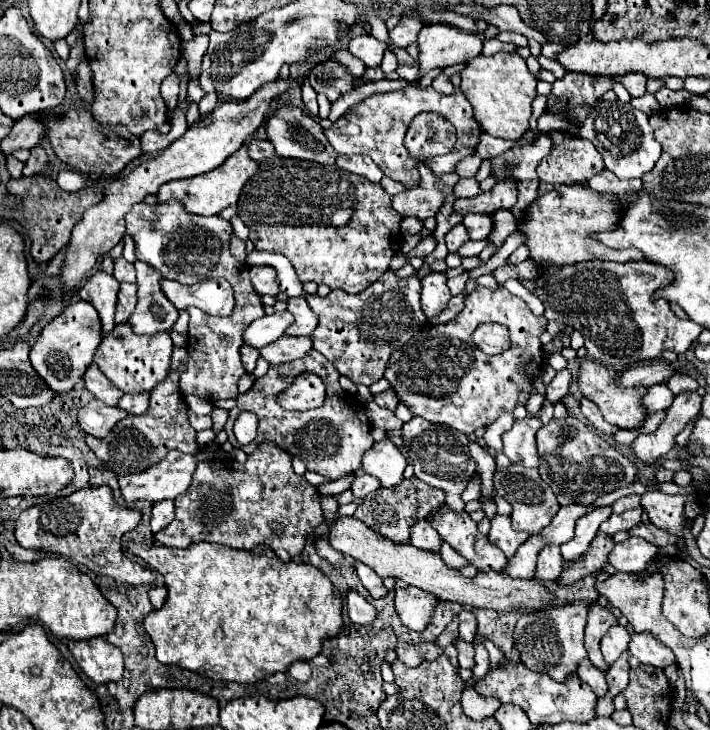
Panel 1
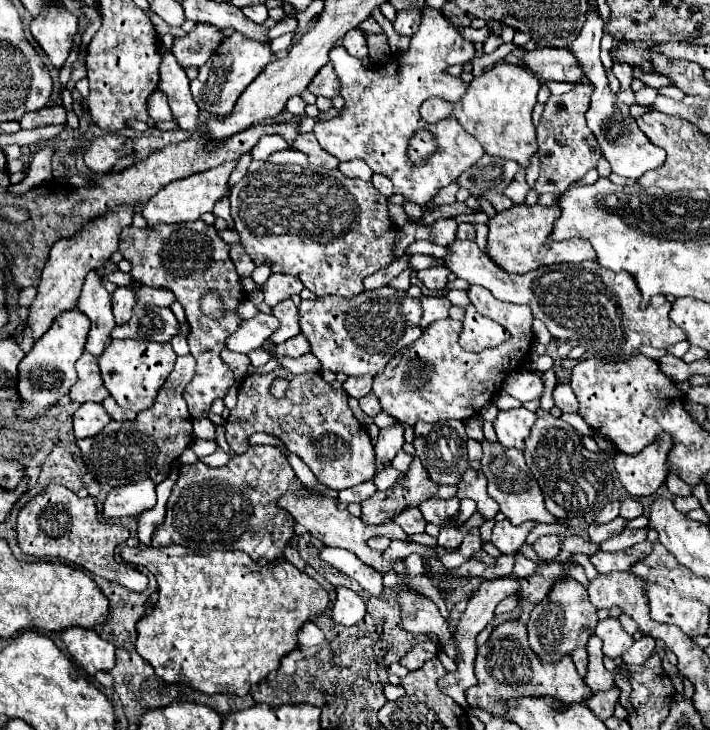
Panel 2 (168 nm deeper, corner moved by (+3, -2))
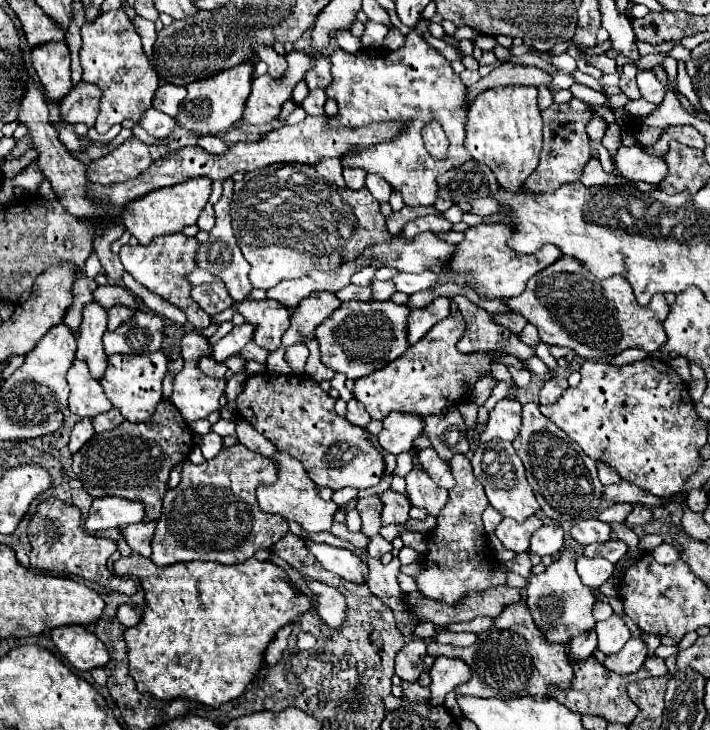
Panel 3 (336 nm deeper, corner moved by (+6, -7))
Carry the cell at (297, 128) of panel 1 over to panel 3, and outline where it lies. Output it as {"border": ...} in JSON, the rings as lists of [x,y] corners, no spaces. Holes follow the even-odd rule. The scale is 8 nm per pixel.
{"border":[[[326,158],[326,160],[320,160],[316,166],[316,172],[330,184],[336,184],[340,188],[346,188],[346,182],[342,178],[342,164],[340,160],[334,160],[334,158]]]}

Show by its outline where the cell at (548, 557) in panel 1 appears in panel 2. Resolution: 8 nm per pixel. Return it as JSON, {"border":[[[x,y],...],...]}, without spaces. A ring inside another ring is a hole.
{"border":[[[545,535],[533,543],[533,549],[541,561],[551,563],[559,555],[559,543],[561,539],[557,535]]]}

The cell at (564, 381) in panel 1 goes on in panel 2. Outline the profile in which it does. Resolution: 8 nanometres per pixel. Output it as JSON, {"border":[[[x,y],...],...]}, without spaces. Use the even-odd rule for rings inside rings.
{"border":[[[519,369],[519,371],[513,371],[505,379],[503,391],[509,393],[511,397],[519,399],[521,403],[525,403],[531,399],[539,399],[543,395],[543,381],[537,373],[527,371],[527,369]]]}

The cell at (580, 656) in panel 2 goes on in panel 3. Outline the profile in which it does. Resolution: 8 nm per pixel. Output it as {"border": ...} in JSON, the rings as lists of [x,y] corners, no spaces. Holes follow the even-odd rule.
{"border":[[[588,632],[584,636],[574,636],[574,640],[570,640],[570,652],[576,656],[574,660],[584,660],[588,656],[592,656],[592,652],[596,650],[596,632]]]}

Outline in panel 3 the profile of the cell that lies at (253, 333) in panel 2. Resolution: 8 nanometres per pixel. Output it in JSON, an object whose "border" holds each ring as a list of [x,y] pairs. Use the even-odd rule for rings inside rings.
{"border":[[[240,324],[240,326],[234,326],[222,340],[218,340],[212,348],[212,356],[216,362],[224,362],[228,356],[240,352],[250,340],[252,340],[252,334],[254,334],[254,326],[252,324]]]}

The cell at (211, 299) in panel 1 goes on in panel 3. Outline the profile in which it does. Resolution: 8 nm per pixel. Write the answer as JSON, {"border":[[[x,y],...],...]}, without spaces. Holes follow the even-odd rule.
{"border":[[[106,284],[106,286],[98,286],[94,290],[94,300],[98,304],[102,304],[104,310],[116,306],[116,304],[124,304],[124,306],[130,306],[130,308],[138,308],[138,300],[136,296],[132,296],[126,288],[122,286],[112,286],[112,284]]]}

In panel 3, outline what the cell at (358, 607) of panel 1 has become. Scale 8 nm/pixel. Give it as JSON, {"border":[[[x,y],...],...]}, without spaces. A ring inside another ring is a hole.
{"border":[[[306,580],[308,588],[312,592],[312,596],[316,598],[316,612],[320,614],[320,618],[330,626],[330,628],[338,628],[342,626],[344,618],[346,618],[346,602],[344,596],[328,586],[322,584],[318,580]]]}

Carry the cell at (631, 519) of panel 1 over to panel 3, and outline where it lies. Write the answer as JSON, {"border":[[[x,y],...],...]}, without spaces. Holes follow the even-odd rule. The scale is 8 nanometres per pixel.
{"border":[[[582,520],[582,522],[576,522],[570,530],[572,538],[586,546],[586,544],[594,544],[594,542],[606,542],[610,538],[610,526],[606,522],[600,522],[600,520]]]}

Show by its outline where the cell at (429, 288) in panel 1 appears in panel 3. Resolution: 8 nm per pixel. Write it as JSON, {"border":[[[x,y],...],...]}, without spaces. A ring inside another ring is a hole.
{"border":[[[426,270],[422,274],[396,274],[392,278],[396,290],[404,292],[408,296],[414,294],[414,292],[420,292],[420,290],[428,290],[436,280],[438,280],[438,276],[430,270]]]}

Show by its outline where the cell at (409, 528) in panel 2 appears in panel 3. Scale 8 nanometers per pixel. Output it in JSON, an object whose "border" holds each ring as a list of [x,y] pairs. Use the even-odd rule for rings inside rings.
{"border":[[[386,490],[380,494],[380,500],[382,500],[382,526],[404,524],[408,520],[410,502],[406,496],[394,490]]]}

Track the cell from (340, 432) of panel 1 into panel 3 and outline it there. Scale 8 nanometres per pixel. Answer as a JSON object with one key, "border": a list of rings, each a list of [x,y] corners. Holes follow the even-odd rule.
{"border":[[[256,374],[246,380],[244,392],[236,402],[238,416],[248,420],[278,450],[302,462],[314,484],[340,490],[344,486],[368,488],[380,482],[386,468],[384,456],[370,442],[364,428],[352,426],[336,414],[334,398],[330,398],[316,380],[304,374]]]}

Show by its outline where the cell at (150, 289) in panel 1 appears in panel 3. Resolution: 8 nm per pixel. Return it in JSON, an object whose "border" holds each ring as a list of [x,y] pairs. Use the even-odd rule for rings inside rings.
{"border":[[[136,310],[136,314],[114,332],[104,334],[104,352],[112,354],[148,354],[162,348],[164,320],[156,314]]]}

